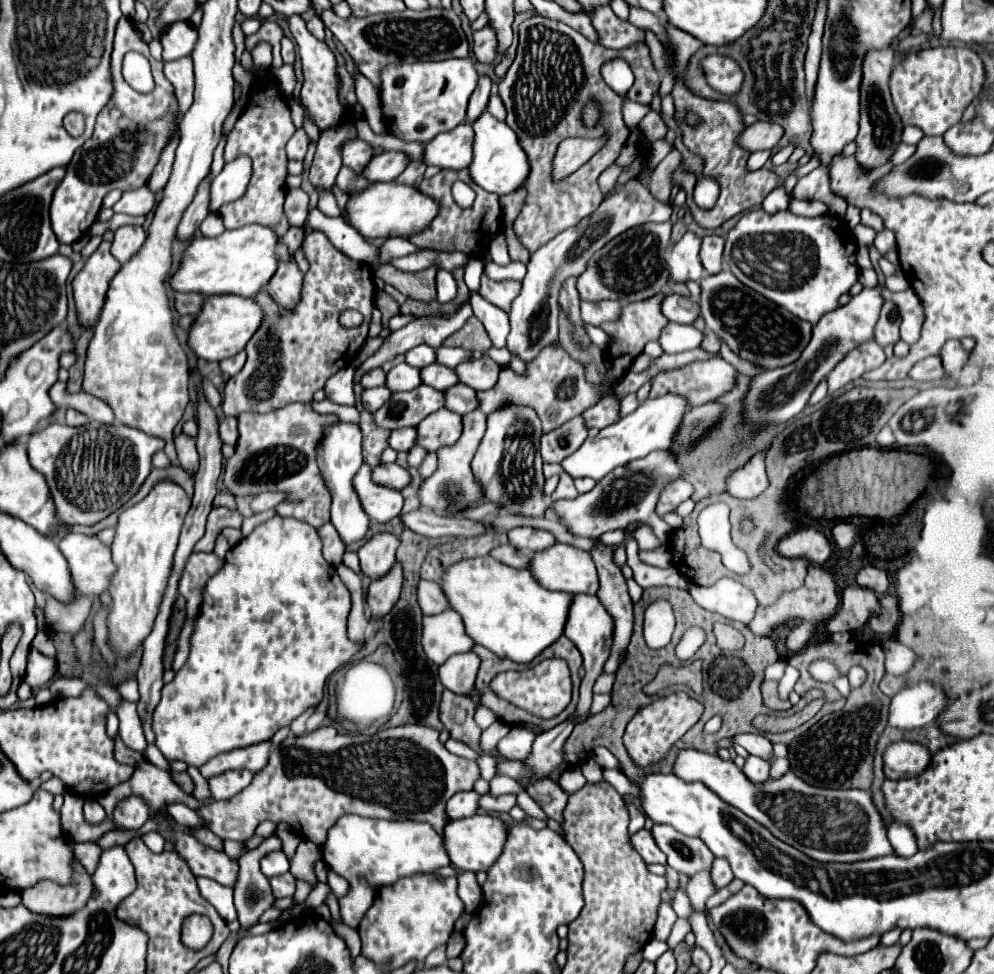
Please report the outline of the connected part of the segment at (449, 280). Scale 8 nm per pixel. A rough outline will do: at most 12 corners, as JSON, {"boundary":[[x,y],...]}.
{"boundary":[[437,272],[437,300],[451,302],[457,282],[451,272]]}

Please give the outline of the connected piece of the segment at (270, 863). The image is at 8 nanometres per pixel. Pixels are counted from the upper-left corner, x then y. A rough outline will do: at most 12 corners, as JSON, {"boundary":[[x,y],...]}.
{"boundary":[[283,852],[261,858],[261,872],[267,878],[289,872]]}

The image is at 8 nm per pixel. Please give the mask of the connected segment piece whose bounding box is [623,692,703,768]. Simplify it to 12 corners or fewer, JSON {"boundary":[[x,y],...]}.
{"boundary":[[675,692],[641,708],[623,744],[647,768],[691,730],[703,704]]}

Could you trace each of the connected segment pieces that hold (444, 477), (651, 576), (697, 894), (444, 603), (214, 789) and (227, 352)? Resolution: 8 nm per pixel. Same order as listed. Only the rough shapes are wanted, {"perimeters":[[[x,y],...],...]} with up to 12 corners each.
{"perimeters":[[[481,410],[463,416],[461,440],[437,450],[437,472],[419,486],[423,506],[457,514],[483,498],[473,460]],[[627,538],[627,564],[641,588],[687,588],[677,568],[655,568],[639,558],[636,540]],[[709,874],[689,880],[687,894],[693,910],[701,912],[715,892]],[[421,580],[417,596],[429,616],[451,608],[437,582]],[[227,770],[211,776],[211,796],[227,800],[251,782],[249,770]],[[209,296],[189,330],[197,358],[245,350],[265,312],[255,298]]]}

